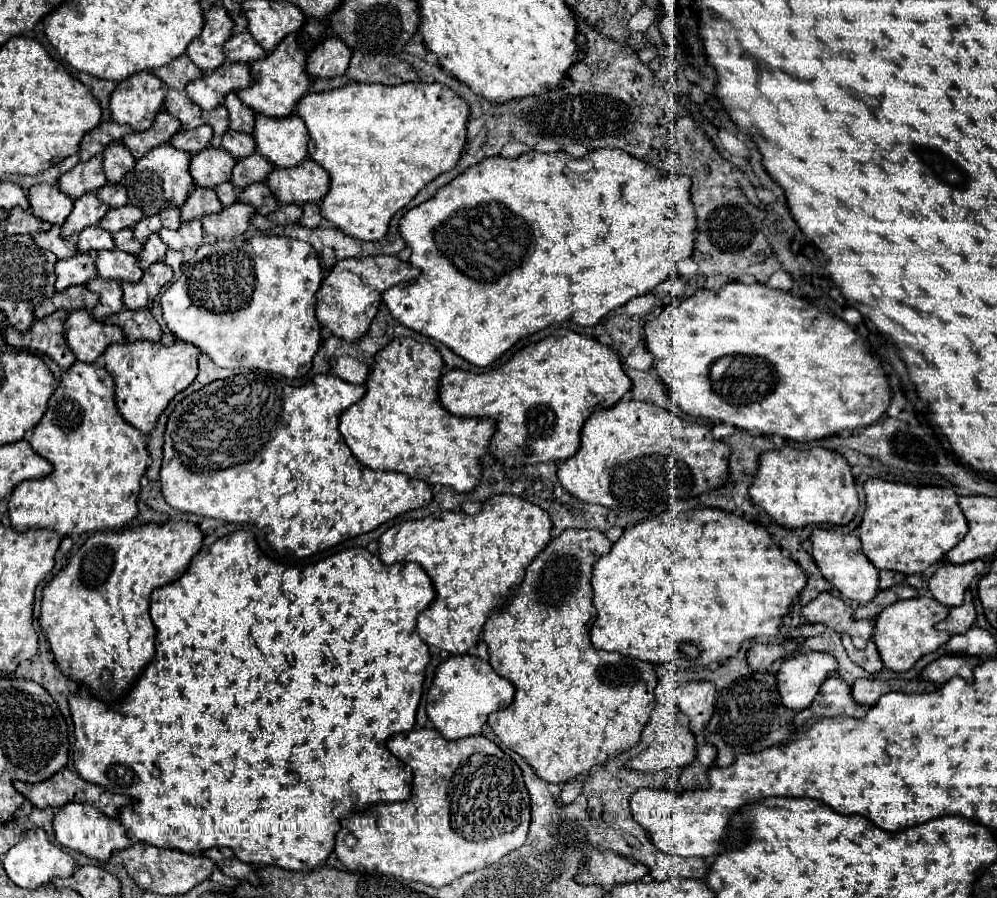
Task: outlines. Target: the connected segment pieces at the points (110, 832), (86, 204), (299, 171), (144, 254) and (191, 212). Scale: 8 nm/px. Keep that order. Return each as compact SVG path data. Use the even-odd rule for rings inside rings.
M70 802L70 804L60 806L58 812L56 812L56 816L54 816L54 820L52 820L52 824L54 824L56 840L62 846L72 848L76 852L82 852L84 856L100 860L100 862L106 862L114 852L126 850L132 844L130 838L126 836L126 830L122 828L122 824L116 818L104 816L100 810L96 810L90 804Z
M92 192L84 194L74 202L72 214L62 224L62 236L68 238L72 234L80 234L84 228L98 224L106 212L108 212L108 206L100 202Z
M310 158L294 168L274 168L266 178L266 186L280 204L320 202L328 192L328 182L324 168Z
M152 234L152 236L144 242L142 252L138 254L140 268L146 270L150 264L154 264L154 262L162 262L166 250L168 250L168 246L160 240L160 236L158 236L158 234Z
M196 186L196 190L186 198L186 202L180 208L180 220L188 222L188 220L194 220L194 218L200 218L206 214L214 214L220 210L222 210L222 204L220 204L216 192Z

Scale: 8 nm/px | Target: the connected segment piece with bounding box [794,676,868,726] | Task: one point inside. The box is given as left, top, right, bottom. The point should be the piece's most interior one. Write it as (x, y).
(834, 698)

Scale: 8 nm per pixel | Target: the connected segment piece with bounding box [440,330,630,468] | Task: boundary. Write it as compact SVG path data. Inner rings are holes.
M568 330L556 332L556 336L542 342L528 344L494 370L480 374L472 374L466 370L448 370L440 378L440 402L450 414L462 418L494 418L496 432L490 438L488 448L496 462L510 468L540 462L562 462L574 456L580 448L580 430L586 418L594 410L610 408L628 390L630 378L624 374L618 354L594 338L584 338Z

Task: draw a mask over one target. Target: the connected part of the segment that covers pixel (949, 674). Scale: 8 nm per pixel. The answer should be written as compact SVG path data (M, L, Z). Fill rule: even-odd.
M940 656L938 660L932 660L924 670L922 670L922 678L928 682L936 682L936 684L944 684L954 676L964 678L968 684L974 682L974 668L978 666L978 658L976 656Z

